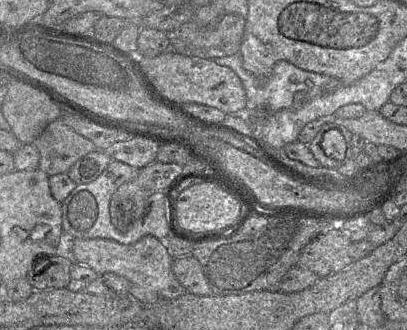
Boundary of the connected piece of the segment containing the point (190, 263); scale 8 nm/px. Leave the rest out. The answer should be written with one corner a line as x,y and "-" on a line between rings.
192,255
172,259
171,270
186,293
199,296
212,295
203,269

